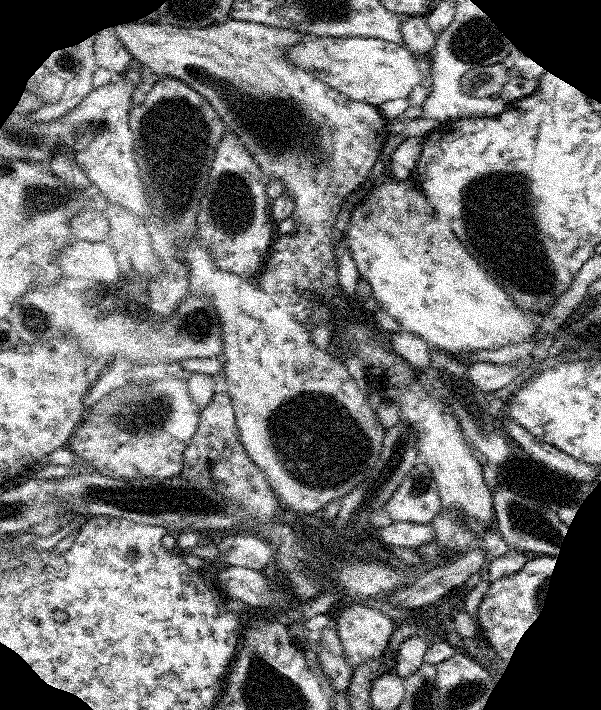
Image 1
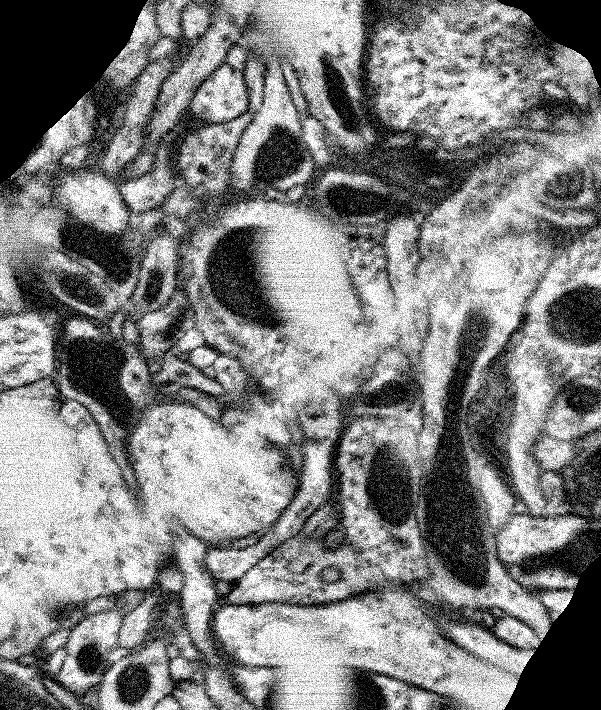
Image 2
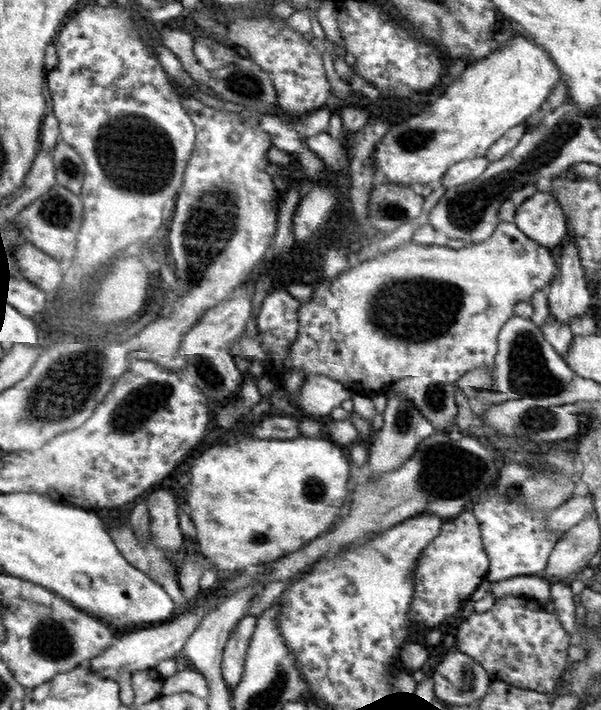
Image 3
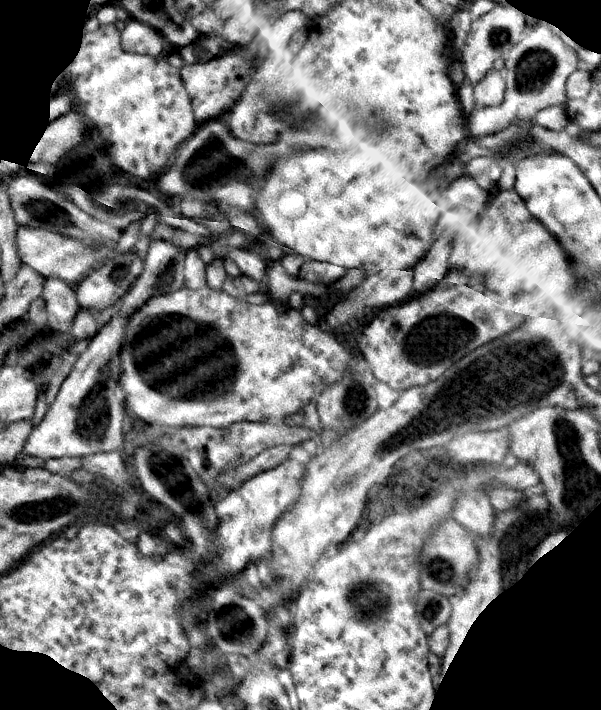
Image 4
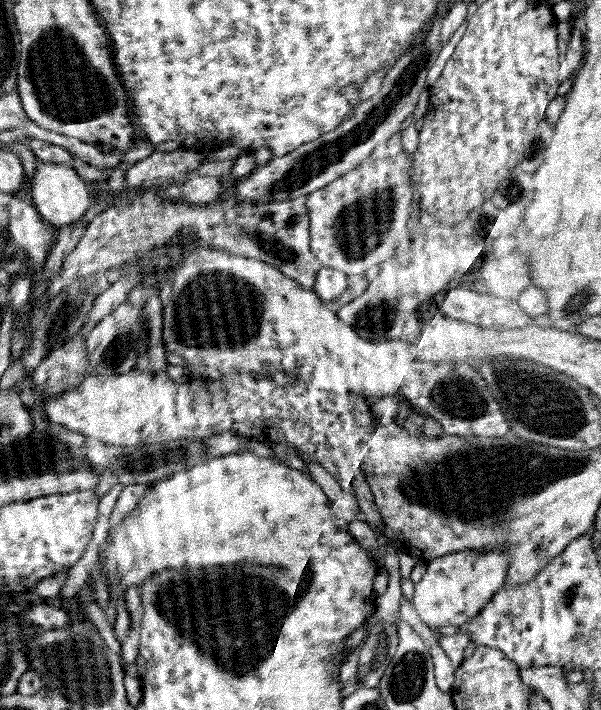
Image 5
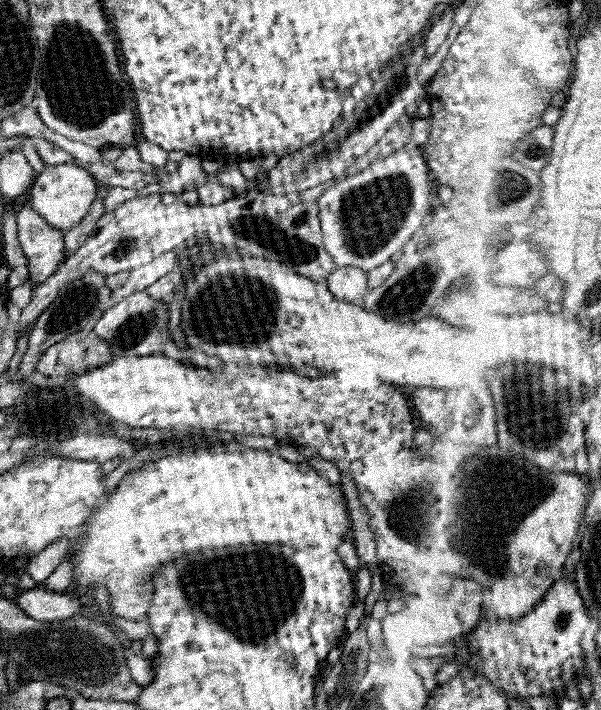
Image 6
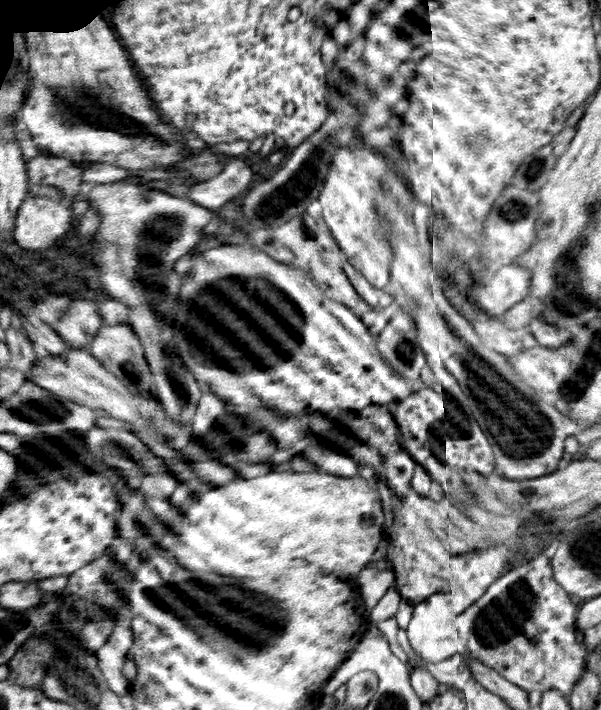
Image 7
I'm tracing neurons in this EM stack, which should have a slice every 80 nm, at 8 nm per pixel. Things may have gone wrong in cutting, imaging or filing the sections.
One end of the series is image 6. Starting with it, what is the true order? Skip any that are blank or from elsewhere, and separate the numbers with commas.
6, 5, 1, 7, 4, 2, 3

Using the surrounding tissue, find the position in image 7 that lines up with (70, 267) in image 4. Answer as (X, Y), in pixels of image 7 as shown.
(83, 370)

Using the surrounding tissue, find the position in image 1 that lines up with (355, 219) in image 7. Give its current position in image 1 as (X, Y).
(155, 440)

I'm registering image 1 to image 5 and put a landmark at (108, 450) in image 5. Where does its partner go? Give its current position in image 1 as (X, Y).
(471, 426)

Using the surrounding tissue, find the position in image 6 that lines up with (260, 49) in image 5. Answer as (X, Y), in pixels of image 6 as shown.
(262, 51)

